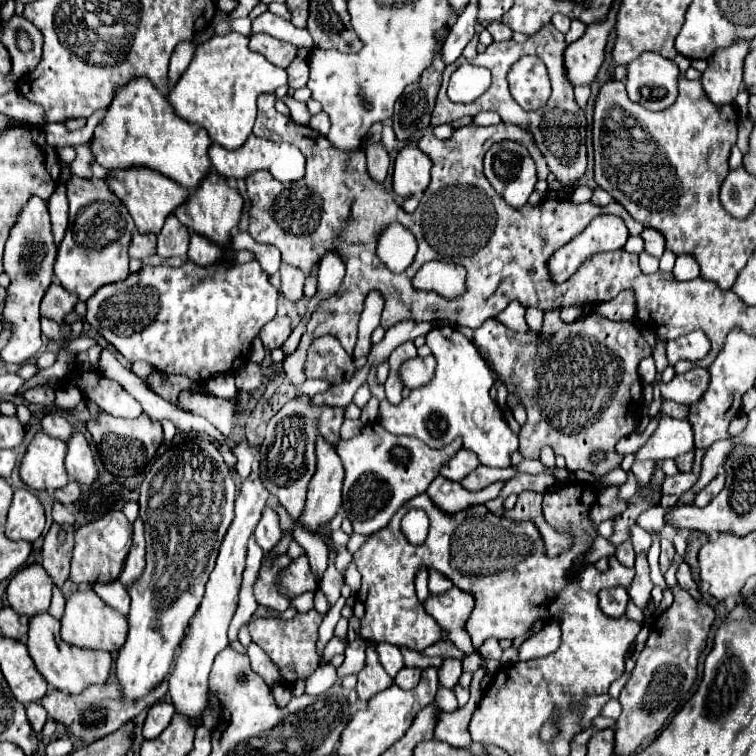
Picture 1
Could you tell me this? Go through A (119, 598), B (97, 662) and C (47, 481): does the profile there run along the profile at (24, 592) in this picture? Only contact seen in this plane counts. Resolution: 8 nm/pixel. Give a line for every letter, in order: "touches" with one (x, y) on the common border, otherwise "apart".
A: apart
B: touches (38, 614)
C: apart

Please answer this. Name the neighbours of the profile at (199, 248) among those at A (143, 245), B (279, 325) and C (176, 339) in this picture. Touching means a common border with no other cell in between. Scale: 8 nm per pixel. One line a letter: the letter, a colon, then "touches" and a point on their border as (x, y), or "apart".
A: apart
B: apart
C: touches (203, 265)

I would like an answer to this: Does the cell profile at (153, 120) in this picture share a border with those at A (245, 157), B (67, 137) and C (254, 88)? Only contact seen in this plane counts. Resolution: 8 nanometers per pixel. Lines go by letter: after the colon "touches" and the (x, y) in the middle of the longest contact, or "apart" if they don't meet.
A: touches (209, 158)
B: touches (97, 124)
C: touches (187, 120)

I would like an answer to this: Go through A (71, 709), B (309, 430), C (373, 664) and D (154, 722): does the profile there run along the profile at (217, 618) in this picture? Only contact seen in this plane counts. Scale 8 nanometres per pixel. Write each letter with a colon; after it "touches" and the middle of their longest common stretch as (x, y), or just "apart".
A: touches (167, 687)
B: touches (261, 478)
C: apart
D: touches (173, 705)

